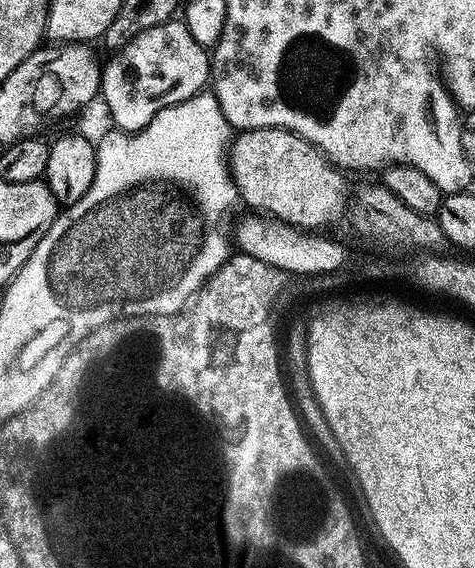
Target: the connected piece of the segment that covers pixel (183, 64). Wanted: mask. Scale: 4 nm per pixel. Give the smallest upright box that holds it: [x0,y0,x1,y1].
[99,19,211,133]

